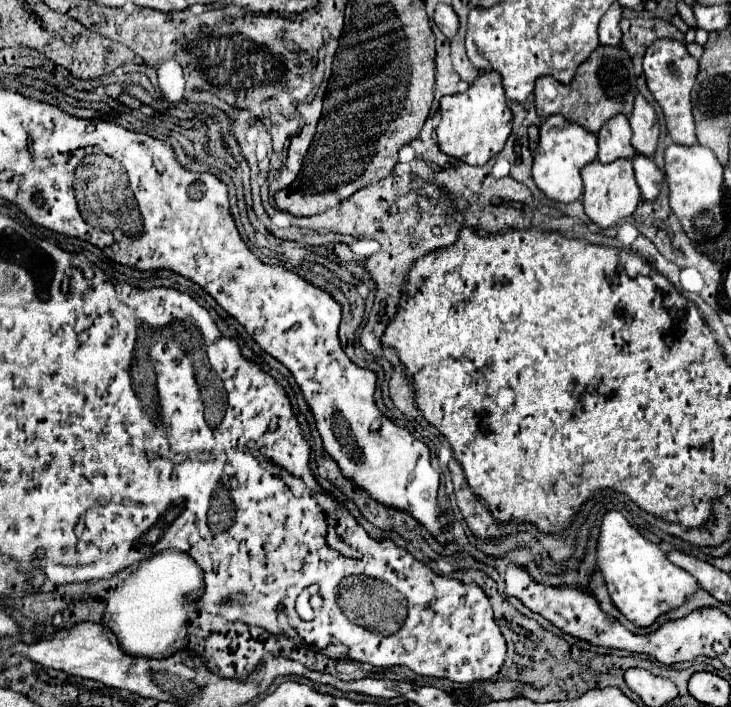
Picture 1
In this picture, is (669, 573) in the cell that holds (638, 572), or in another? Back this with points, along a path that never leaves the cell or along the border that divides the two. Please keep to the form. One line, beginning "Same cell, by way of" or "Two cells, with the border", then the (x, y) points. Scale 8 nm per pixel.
Same cell, by way of (654, 576)

